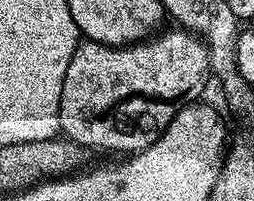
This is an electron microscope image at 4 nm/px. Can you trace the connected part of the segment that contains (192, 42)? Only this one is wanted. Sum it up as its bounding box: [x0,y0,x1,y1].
[59,29,212,153]

